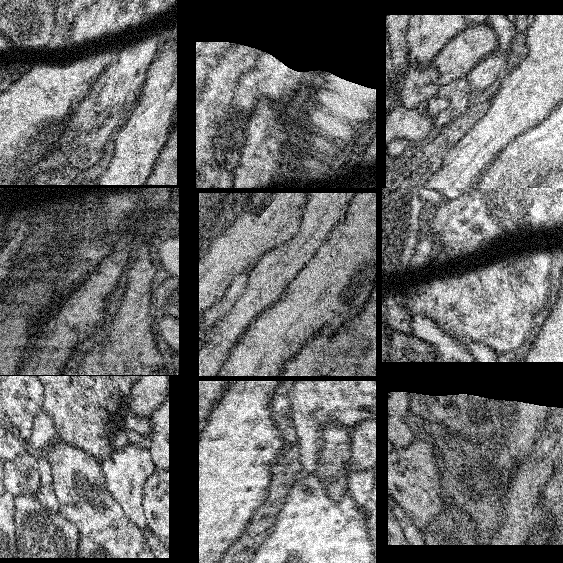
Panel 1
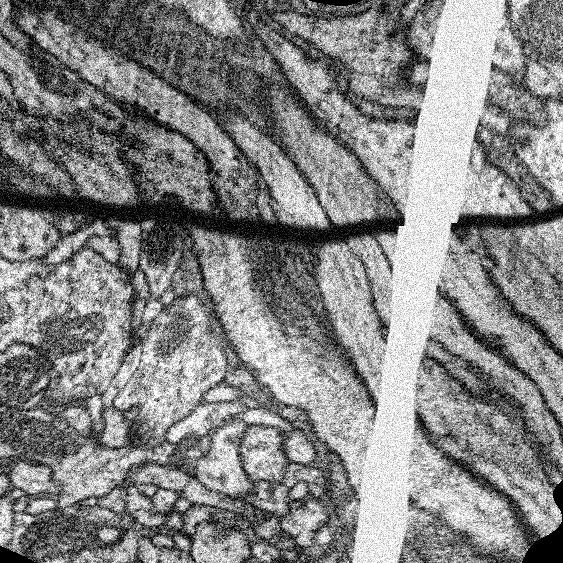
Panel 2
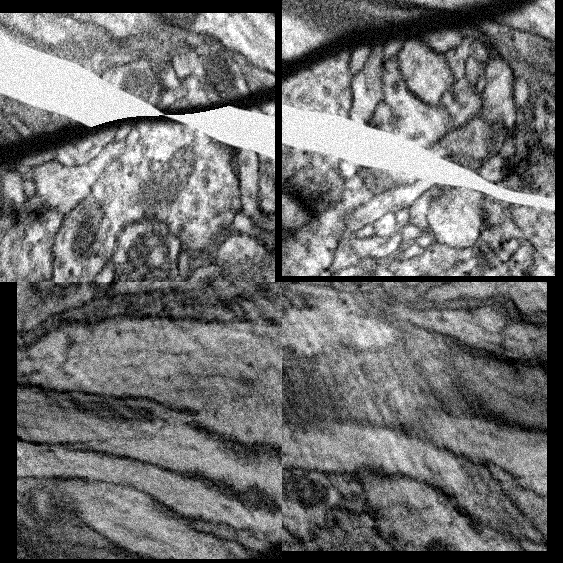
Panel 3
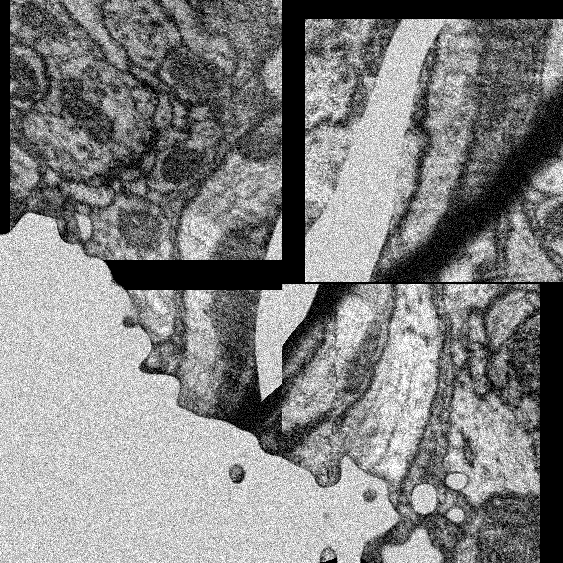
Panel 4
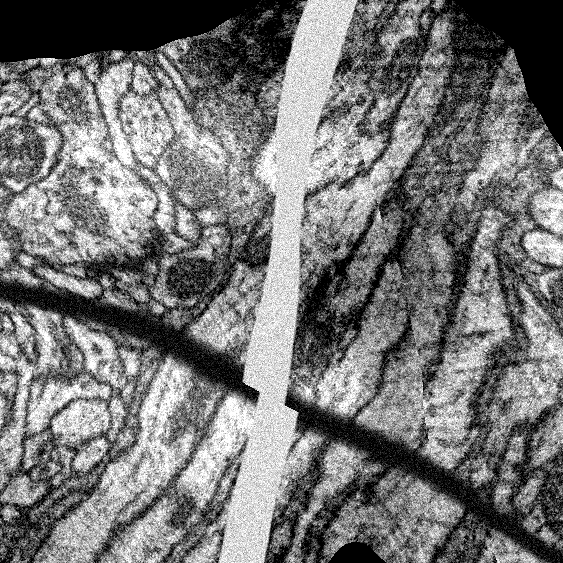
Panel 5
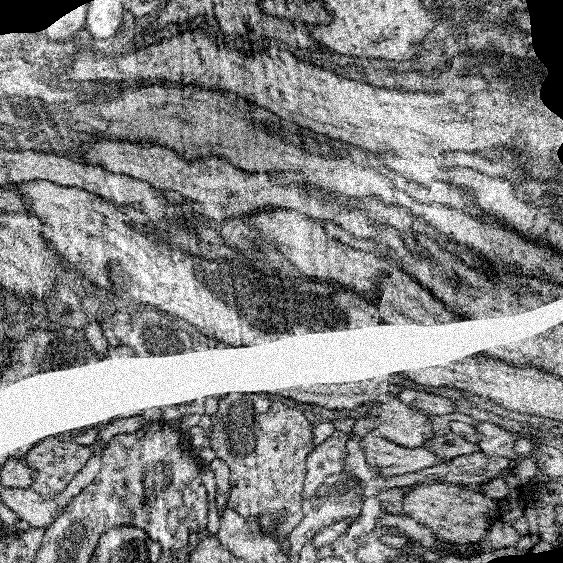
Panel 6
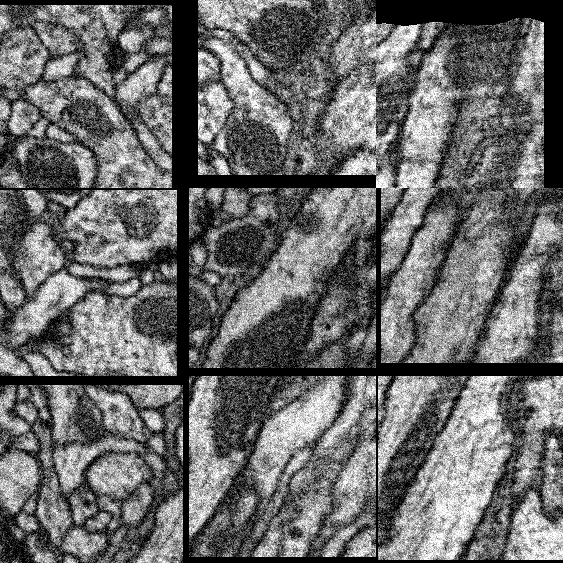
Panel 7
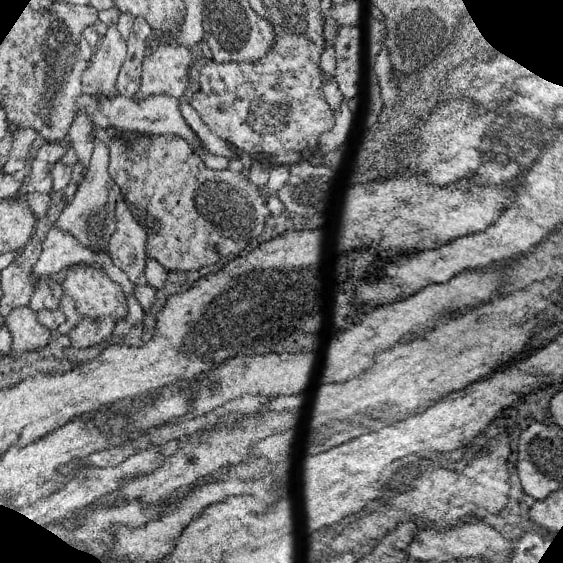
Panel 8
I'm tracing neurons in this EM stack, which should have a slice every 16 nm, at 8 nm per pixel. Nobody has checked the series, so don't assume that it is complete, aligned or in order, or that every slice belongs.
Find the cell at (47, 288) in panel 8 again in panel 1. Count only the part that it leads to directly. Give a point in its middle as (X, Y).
(420, 86)

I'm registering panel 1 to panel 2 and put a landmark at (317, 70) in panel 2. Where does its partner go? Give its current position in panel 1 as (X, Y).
(97, 315)

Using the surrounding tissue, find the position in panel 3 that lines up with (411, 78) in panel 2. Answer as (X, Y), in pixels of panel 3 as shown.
(39, 289)

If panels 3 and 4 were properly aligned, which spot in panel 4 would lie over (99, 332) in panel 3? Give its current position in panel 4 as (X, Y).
(429, 367)

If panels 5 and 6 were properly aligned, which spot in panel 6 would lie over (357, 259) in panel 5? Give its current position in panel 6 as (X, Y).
(110, 193)

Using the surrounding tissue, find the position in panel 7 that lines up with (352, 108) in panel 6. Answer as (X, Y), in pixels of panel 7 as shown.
(445, 514)

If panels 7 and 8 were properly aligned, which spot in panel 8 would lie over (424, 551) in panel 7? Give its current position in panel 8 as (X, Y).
(284, 543)

